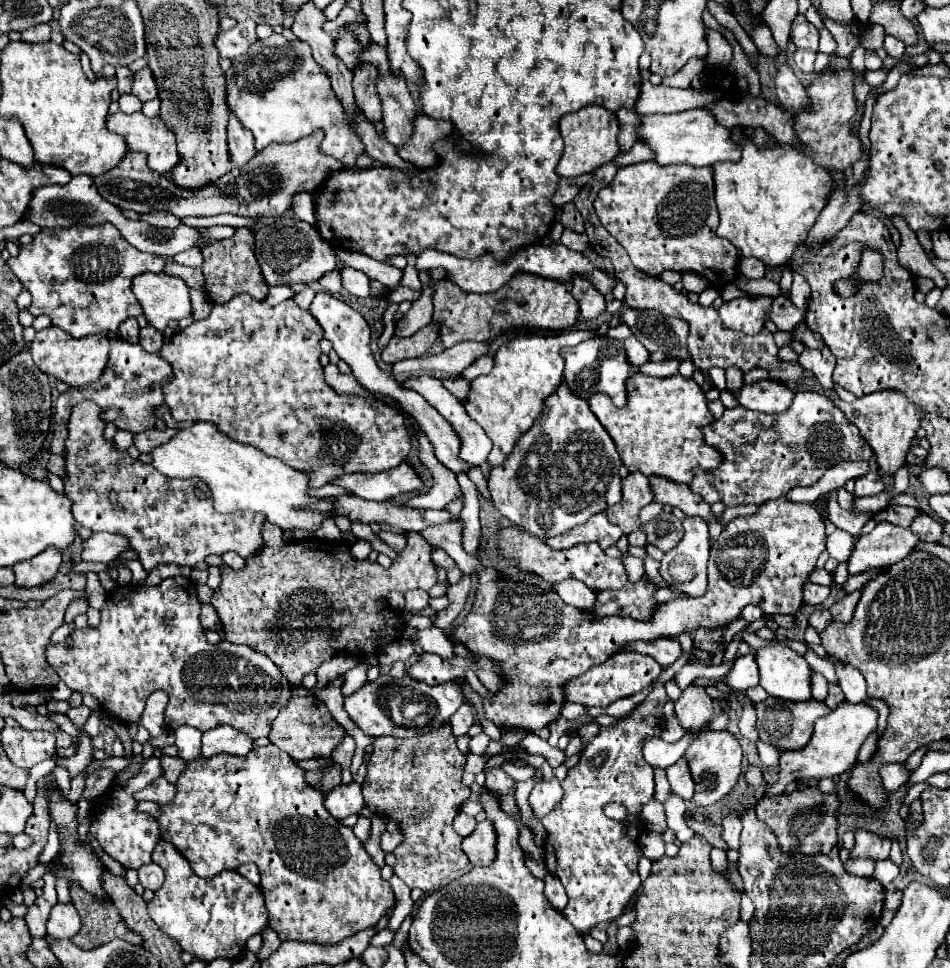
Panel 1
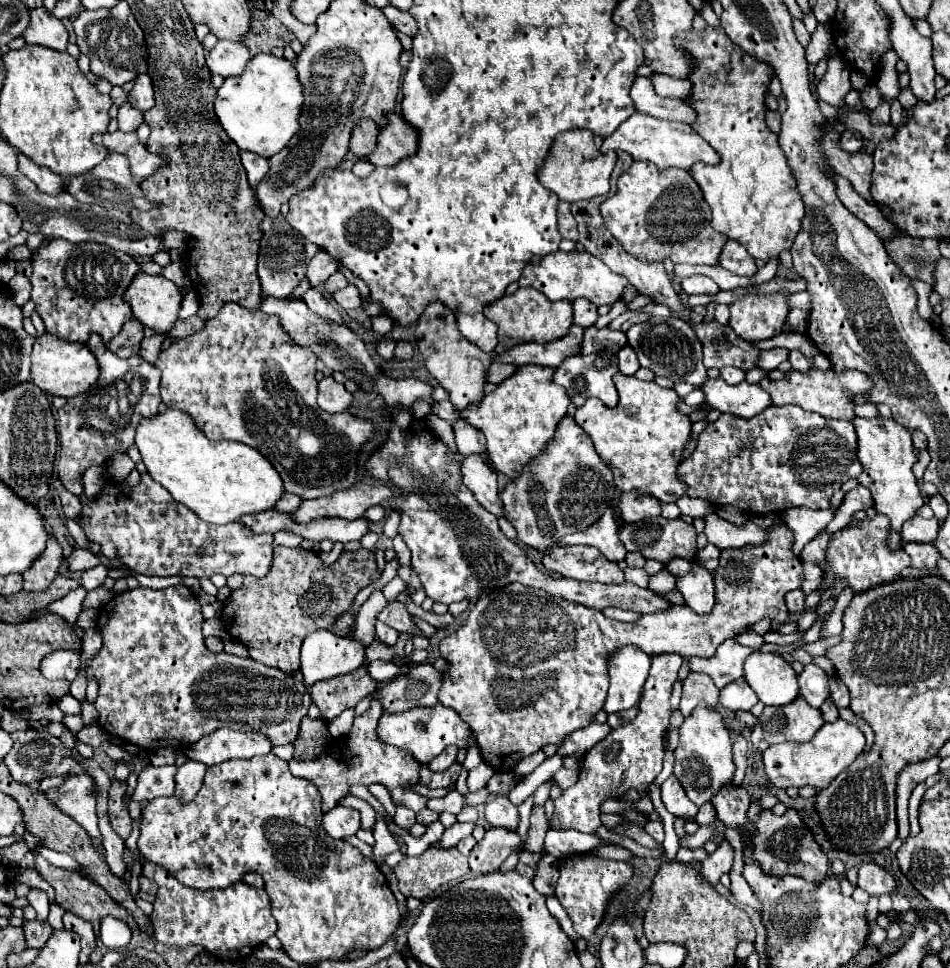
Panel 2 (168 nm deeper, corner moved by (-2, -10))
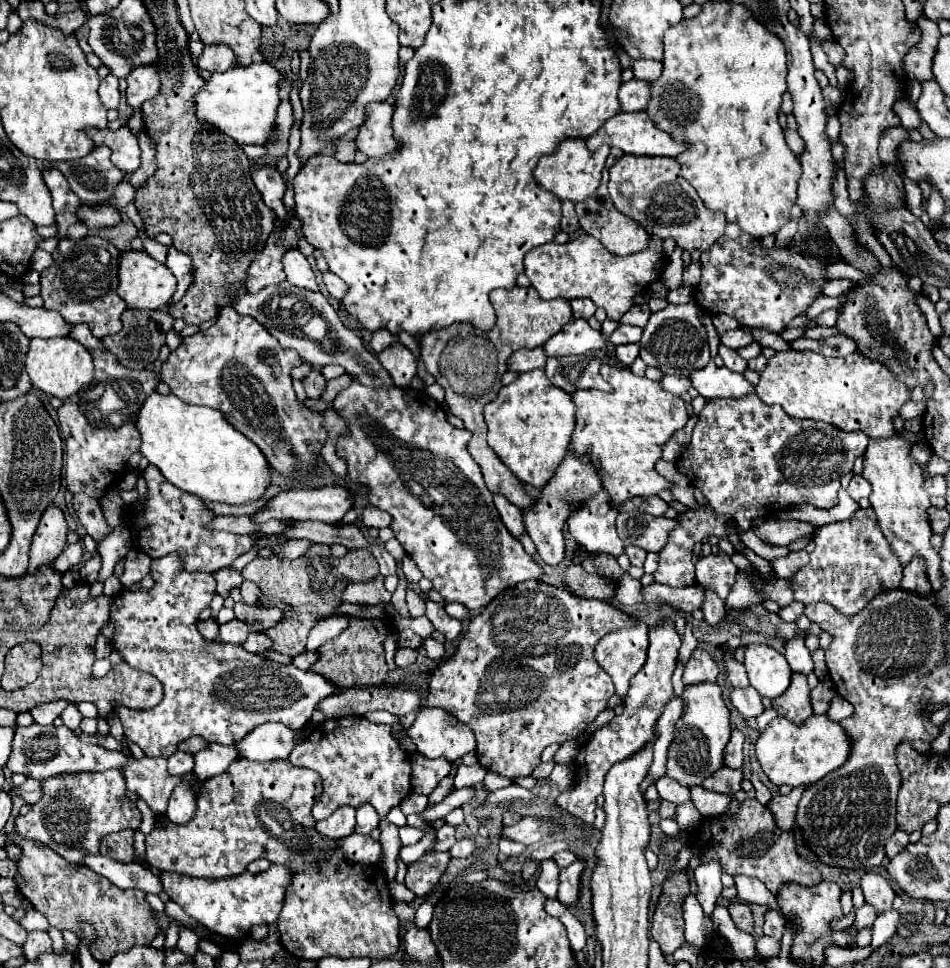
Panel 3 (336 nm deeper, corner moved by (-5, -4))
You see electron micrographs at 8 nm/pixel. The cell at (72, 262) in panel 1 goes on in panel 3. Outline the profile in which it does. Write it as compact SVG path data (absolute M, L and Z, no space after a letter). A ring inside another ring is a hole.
M89 235L83 239L59 239L59 245L53 253L53 265L47 267L41 273L41 297L43 297L43 307L47 309L59 309L69 297L75 309L71 309L71 315L75 315L75 323L87 323L91 327L91 333L95 337L105 337L105 335L115 335L121 329L121 313L127 309L127 303L117 297L115 289L119 285L117 269L119 269L119 257L121 251L109 243L107 239L99 235Z

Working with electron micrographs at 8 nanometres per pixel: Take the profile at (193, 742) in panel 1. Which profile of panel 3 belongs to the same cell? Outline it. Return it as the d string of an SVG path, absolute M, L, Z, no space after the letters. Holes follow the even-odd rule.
M185 773L183 775L183 785L179 785L179 789L173 789L171 801L169 801L169 809L167 809L167 817L173 823L187 823L193 815L195 815L195 793L191 793L191 789L187 789L187 777L195 777L195 781L199 781L199 777L195 773Z

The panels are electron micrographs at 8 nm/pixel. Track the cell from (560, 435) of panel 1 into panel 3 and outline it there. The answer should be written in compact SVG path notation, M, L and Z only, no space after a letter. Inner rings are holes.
M569 449L567 457L559 463L559 469L555 471L555 477L547 481L547 485L539 491L541 495L535 499L535 505L523 513L523 525L527 529L527 535L537 547L537 553L541 559L549 565L557 565L565 555L565 539L563 539L563 527L567 525L567 517L571 517L571 509L577 509L583 501L589 501L603 489L603 481L599 481L599 473L595 473L595 465L591 465L589 457L575 457L575 451Z

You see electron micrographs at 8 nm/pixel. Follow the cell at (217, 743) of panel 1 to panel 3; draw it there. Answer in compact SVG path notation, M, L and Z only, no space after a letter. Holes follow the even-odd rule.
M267 723L251 729L243 741L237 741L233 747L239 751L241 757L253 761L271 761L279 757L289 757L291 749L295 747L293 739L299 731L293 731L279 723Z

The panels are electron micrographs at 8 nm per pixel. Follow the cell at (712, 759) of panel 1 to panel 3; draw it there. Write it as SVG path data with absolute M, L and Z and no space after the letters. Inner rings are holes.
M699 683L685 687L683 703L685 713L675 725L675 739L669 747L667 775L691 789L695 785L703 785L703 781L711 777L715 769L723 767L725 745L731 737L731 711L725 705L717 683Z

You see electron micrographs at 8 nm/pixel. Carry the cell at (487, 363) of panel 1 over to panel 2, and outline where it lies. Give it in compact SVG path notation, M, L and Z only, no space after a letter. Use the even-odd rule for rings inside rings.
M496 361L496 363L492 363L492 367L488 369L488 375L486 375L486 379L490 381L490 383L502 383L504 379L508 379L514 371L518 369L518 365L514 365L514 363L500 363L500 361Z

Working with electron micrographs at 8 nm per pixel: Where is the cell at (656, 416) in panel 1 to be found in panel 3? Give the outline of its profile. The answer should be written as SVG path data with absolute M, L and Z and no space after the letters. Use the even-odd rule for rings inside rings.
M601 367L603 379L613 385L613 393L603 393L599 389L579 389L575 391L573 403L577 405L575 413L575 431L571 445L577 455L583 455L591 449L593 465L597 467L605 491L615 505L633 499L659 495L665 489L671 489L665 477L655 471L655 463L663 457L663 445L685 427L689 415L681 397L675 397L657 381L647 377L637 377L629 367Z

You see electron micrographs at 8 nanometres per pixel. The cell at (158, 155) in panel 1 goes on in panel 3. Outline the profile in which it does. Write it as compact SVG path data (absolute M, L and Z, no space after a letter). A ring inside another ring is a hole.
M125 125L117 131L111 129L95 129L95 127L87 127L87 135L95 141L95 145L107 145L113 153L111 153L111 161L127 175L131 175L133 171L139 169L141 163L141 149L137 145L137 137L133 135L133 131Z

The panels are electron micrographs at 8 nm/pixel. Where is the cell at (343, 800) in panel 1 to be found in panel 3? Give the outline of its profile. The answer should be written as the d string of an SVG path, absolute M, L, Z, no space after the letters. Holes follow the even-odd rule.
M349 805L339 807L331 817L317 821L317 831L329 839L343 839L351 833L355 833L355 809Z

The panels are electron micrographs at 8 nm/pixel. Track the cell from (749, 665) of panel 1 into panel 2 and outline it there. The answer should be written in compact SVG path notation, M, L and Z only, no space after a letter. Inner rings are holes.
M738 679L728 687L720 689L720 705L730 711L750 711L756 703L758 697L744 679Z

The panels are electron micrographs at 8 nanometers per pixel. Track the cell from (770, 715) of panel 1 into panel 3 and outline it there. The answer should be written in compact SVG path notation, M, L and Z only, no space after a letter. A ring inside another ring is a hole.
M793 673L789 689L781 697L773 699L773 709L777 711L777 715L789 719L795 725L807 721L813 715L809 685L803 673Z

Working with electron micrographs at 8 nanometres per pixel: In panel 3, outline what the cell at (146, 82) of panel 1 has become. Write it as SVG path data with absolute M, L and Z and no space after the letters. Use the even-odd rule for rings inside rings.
M141 65L135 67L127 75L127 103L137 111L147 99L155 97L159 93L159 75L155 65Z

